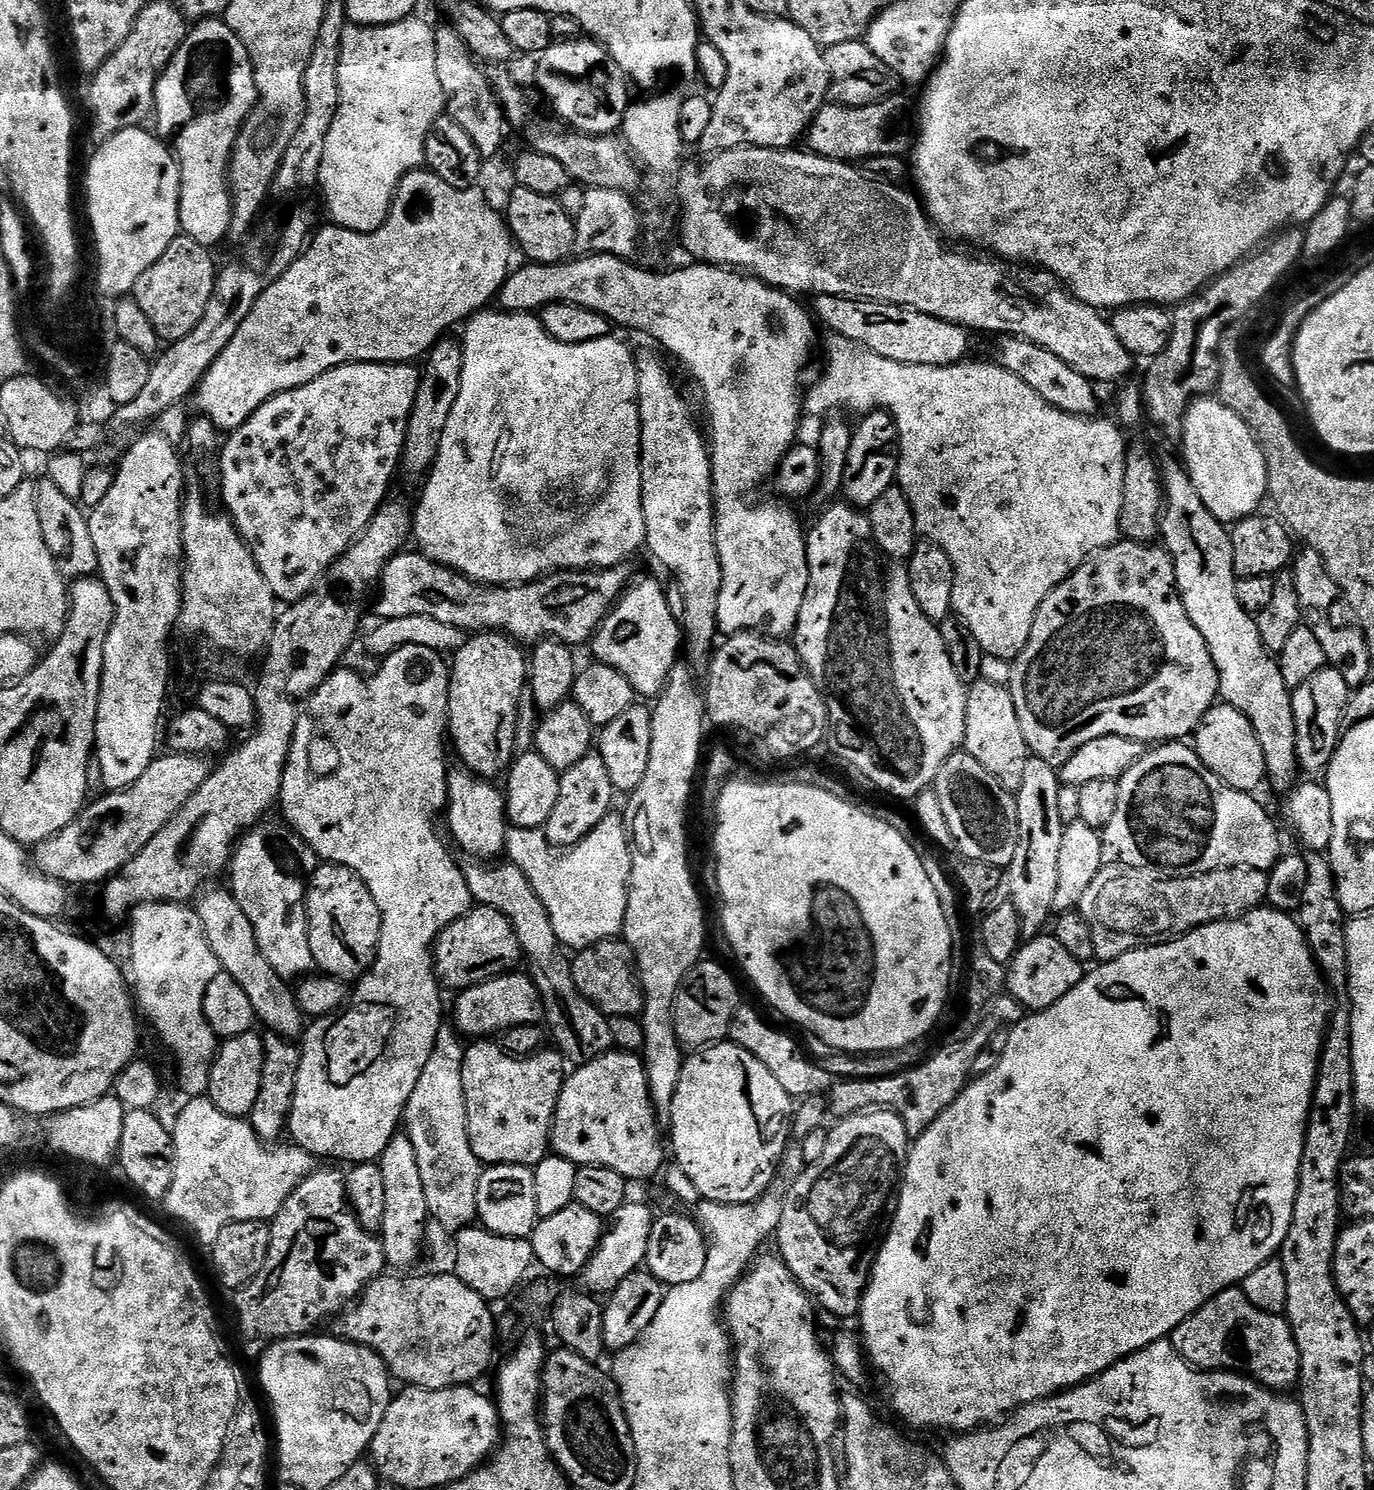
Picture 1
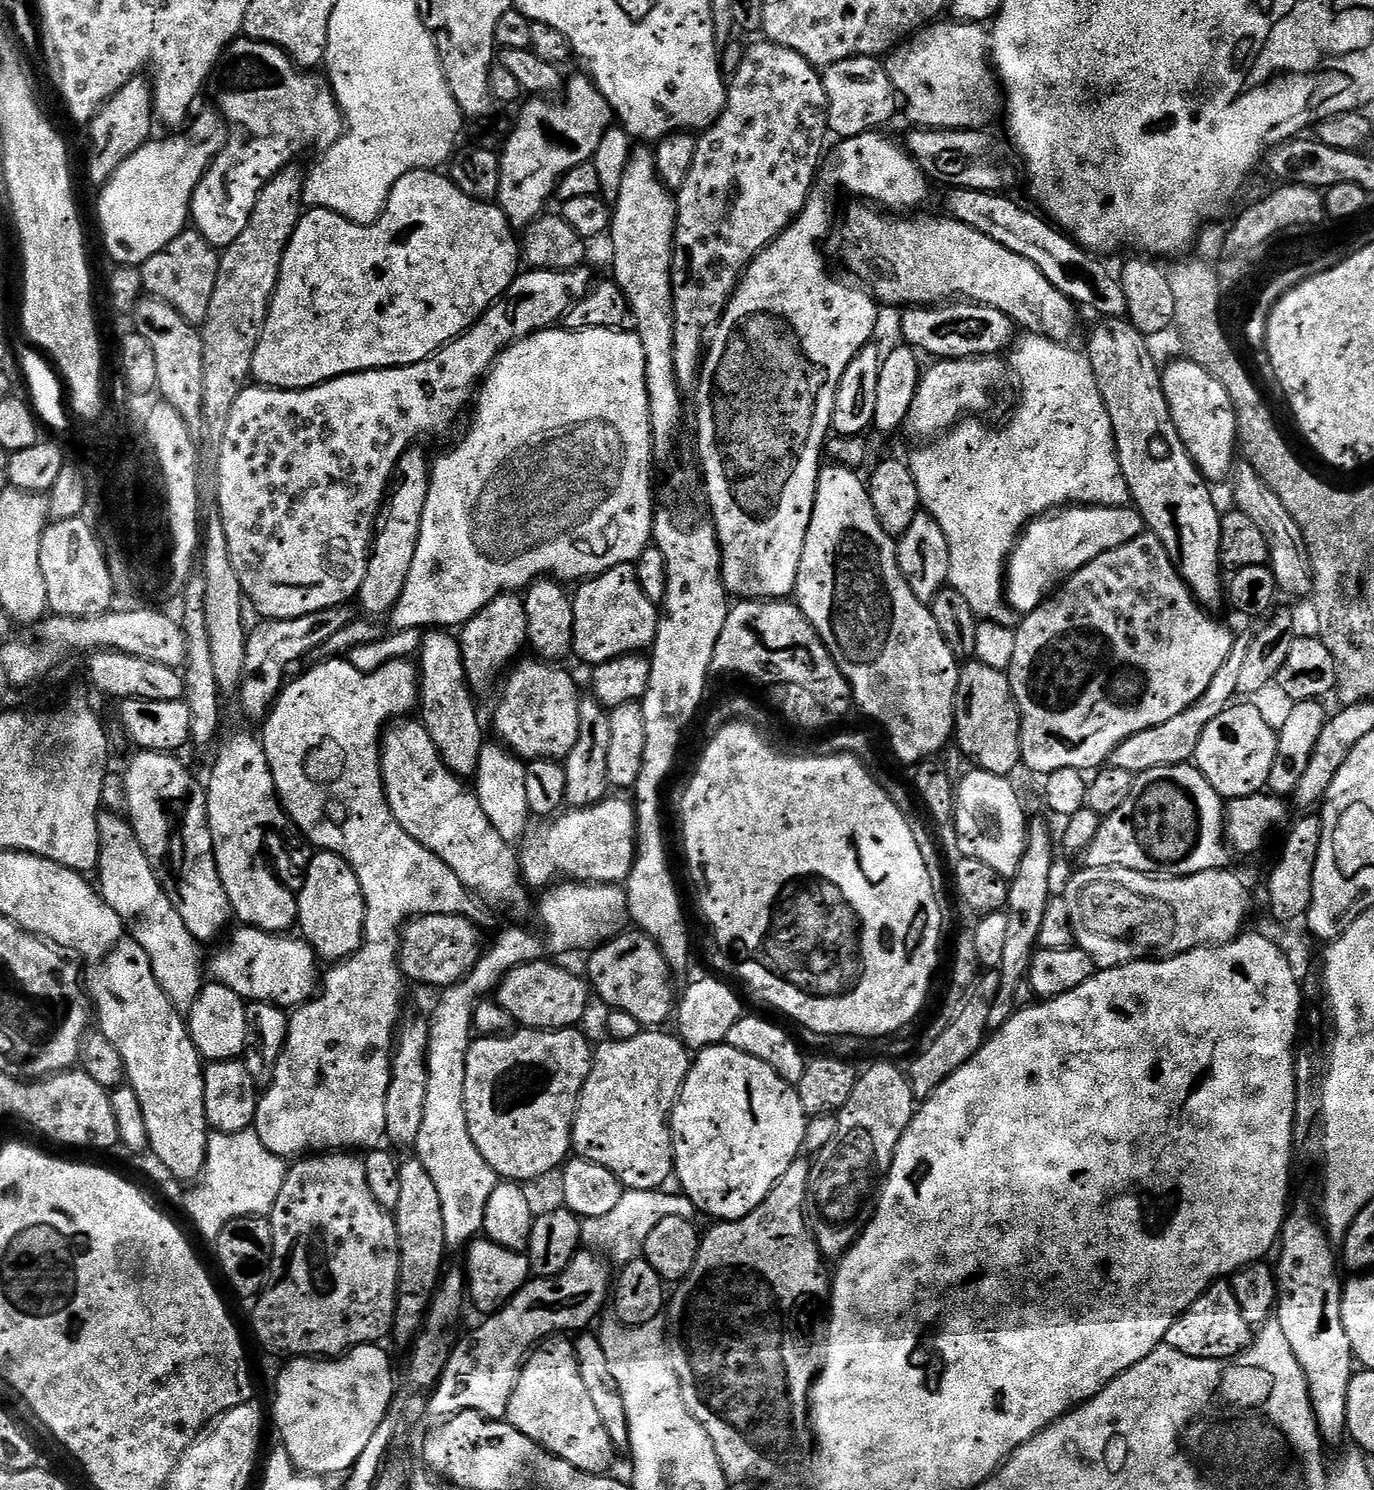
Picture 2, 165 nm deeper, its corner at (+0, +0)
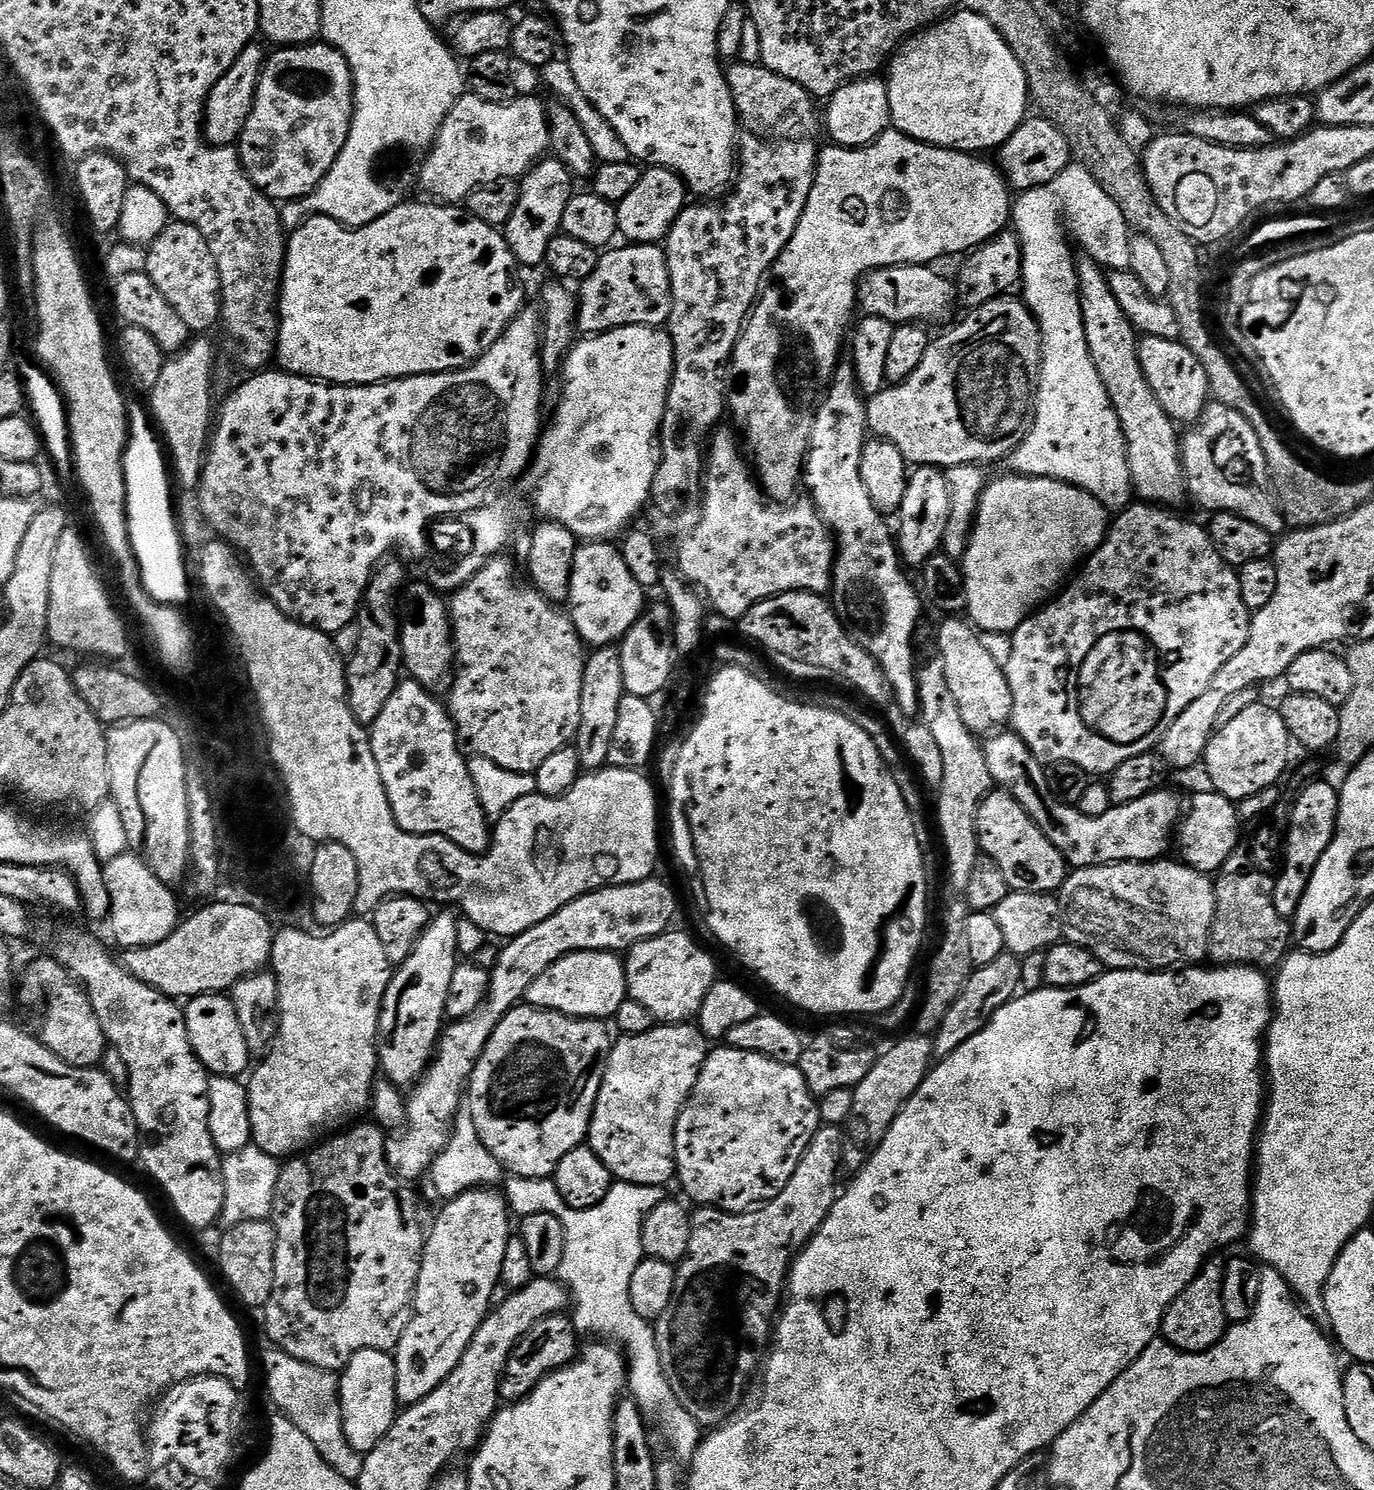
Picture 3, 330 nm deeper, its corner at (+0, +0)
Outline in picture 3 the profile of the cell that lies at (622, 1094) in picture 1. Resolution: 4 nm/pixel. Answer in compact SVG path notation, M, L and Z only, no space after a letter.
M695 1023L687 1024L666 1024L652 1028L646 1034L634 1034L633 1036L621 1035L619 1039L613 1043L612 1053L608 1055L608 1065L604 1071L602 1078L602 1086L598 1090L598 1098L596 1105L592 1111L592 1121L588 1127L587 1147L594 1150L594 1154L598 1154L598 1158L602 1158L602 1162L612 1171L613 1177L617 1181L626 1183L642 1184L644 1186L660 1186L664 1185L669 1179L676 1175L676 1123L680 1117L680 1111L684 1109L684 1104L690 1098L690 1094L694 1090L694 1086L698 1082L698 1074L702 1070L702 1066L706 1062L710 1051L710 1041Z

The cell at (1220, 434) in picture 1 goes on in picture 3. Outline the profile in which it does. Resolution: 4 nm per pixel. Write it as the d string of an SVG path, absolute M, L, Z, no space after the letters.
M1145 336L1139 341L1142 374L1146 374L1146 382L1150 382L1150 390L1154 390L1154 398L1162 402L1162 410L1175 420L1177 425L1191 426L1204 412L1210 402L1206 370L1202 370L1202 362L1194 358L1192 351L1180 340L1163 340L1153 336Z

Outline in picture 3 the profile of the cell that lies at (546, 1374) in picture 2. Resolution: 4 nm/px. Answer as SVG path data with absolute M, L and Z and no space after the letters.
M567 1315L547 1316L539 1320L538 1323L516 1343L516 1349L510 1354L504 1376L500 1379L501 1401L515 1402L524 1396L529 1396L534 1390L534 1386L538 1386L538 1382L542 1382L542 1378L546 1378L550 1373L556 1372L558 1369L565 1368L566 1365L571 1364L578 1355L576 1339L578 1339L577 1330Z

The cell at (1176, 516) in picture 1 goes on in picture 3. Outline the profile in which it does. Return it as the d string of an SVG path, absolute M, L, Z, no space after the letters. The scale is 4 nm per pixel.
M1080 258L1076 260L1076 277L1080 283L1080 305L1082 306L1082 322L1086 330L1086 346L1090 350L1090 358L1094 362L1094 370L1098 370L1098 378L1102 378L1102 386L1106 386L1106 394L1110 398L1110 402L1114 406L1114 410L1118 414L1118 422L1124 431L1126 438L1126 454L1128 455L1128 465L1130 466L1130 478L1135 495L1141 501L1151 502L1161 506L1180 506L1183 500L1186 500L1186 485L1184 482L1184 462L1180 455L1180 446L1182 443L1181 437L1176 436L1178 425L1175 420L1172 420L1166 410L1162 410L1162 402L1158 402L1158 398L1154 398L1154 390L1150 390L1150 382L1146 382L1146 374L1142 374L1142 362L1140 361L1140 345L1138 343L1138 333L1133 328L1132 323L1126 318L1126 314L1122 314L1122 306L1118 306L1118 302L1114 299L1114 290L1110 290L1108 278L1105 269L1096 264L1095 261L1089 258Z

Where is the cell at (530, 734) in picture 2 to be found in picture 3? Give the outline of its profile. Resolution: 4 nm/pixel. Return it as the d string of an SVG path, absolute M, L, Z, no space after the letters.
M501 554L492 557L482 567L476 569L473 576L467 577L459 588L455 589L450 596L450 619L452 622L452 642L454 645L454 675L451 677L452 689L448 692L446 707L448 715L456 724L456 740L460 743L460 750L465 757L481 756L490 758L490 762L498 762L511 772L535 773L554 750L562 750L569 747L575 741L576 731L582 718L582 674L586 659L586 645L576 633L572 625L572 617L563 607L557 606L553 601L547 600L537 588L527 583L519 584L516 581L518 569L507 555Z

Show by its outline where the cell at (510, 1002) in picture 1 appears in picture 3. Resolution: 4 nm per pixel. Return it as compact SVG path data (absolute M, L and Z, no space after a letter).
M571 952L554 966L550 966L528 988L527 1003L533 1008L548 1008L567 1016L581 1016L584 1020L603 1020L615 1017L618 1006L629 999L623 959L614 952Z

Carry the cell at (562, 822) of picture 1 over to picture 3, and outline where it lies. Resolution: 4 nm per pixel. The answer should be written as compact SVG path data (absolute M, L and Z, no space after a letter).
M619 647L589 651L582 674L582 718L574 741L580 767L585 773L596 772L608 764L610 741L614 739L614 725L618 722L618 702L622 702L624 695Z

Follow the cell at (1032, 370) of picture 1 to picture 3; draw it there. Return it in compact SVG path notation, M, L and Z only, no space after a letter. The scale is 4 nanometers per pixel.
M895 264L893 268L874 268L871 272L864 273L856 294L859 311L866 316L886 318L886 322L897 326L932 326L935 320L946 319L952 312L952 303L957 303L958 293L953 281L939 276L934 269L926 264Z

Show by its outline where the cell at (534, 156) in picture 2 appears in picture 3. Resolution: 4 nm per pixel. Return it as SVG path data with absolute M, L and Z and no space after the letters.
M545 158L524 173L519 181L518 206L514 214L510 214L502 229L504 241L510 246L517 265L524 267L525 264L528 268L536 268L544 264L546 250L560 232L562 214L574 195L572 183L574 183L572 173L555 158Z

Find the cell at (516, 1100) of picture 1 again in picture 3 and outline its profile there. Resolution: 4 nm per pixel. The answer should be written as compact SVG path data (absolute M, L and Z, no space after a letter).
M527 1002L512 1008L498 1022L468 1081L466 1105L482 1144L505 1173L528 1179L555 1177L558 1162L587 1141L592 1111L614 1043L607 1027L603 1020L584 1020L548 1008L533 1008Z

